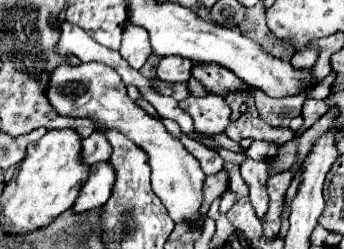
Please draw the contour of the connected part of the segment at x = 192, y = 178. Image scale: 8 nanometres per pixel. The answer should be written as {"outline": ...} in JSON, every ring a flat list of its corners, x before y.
{"outline":[[89,62,79,66,61,64,51,74,47,98,59,114,91,118,95,124,119,128,129,140,139,144,149,156,153,192,161,198,175,224,183,220,197,222,201,218,199,208,203,204,205,172,201,170,199,162,185,150,185,146,165,130,161,120,149,116,127,96,125,84,121,76,115,72,115,68,101,62]]}

